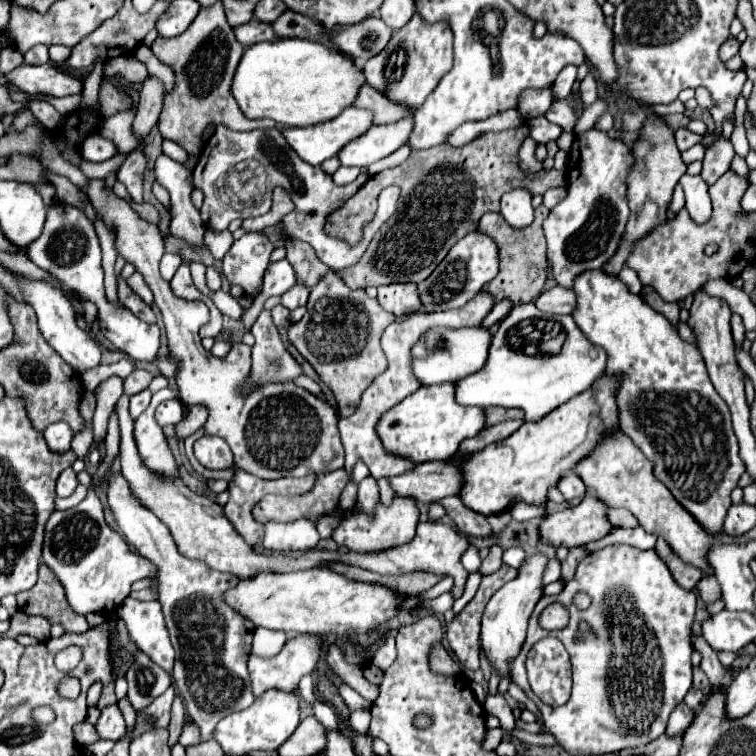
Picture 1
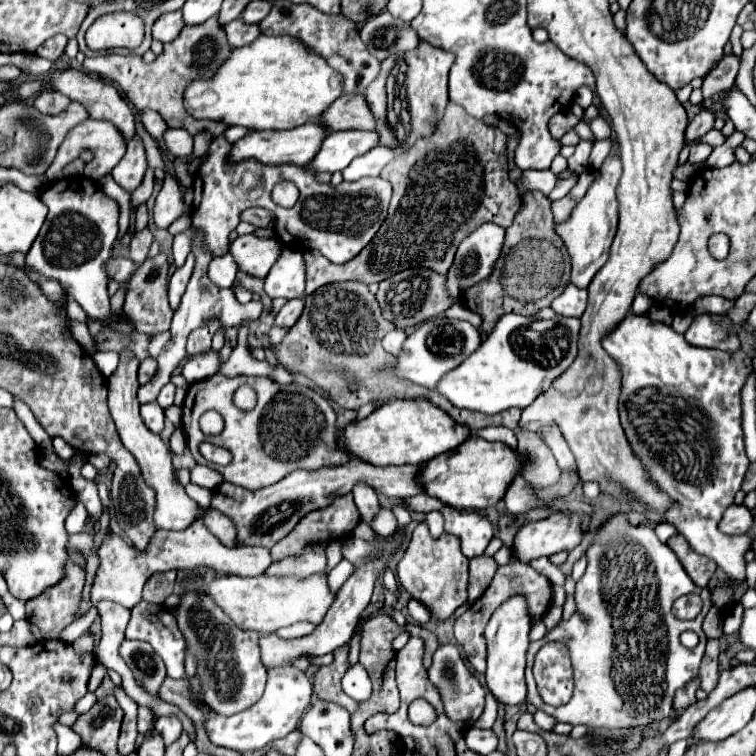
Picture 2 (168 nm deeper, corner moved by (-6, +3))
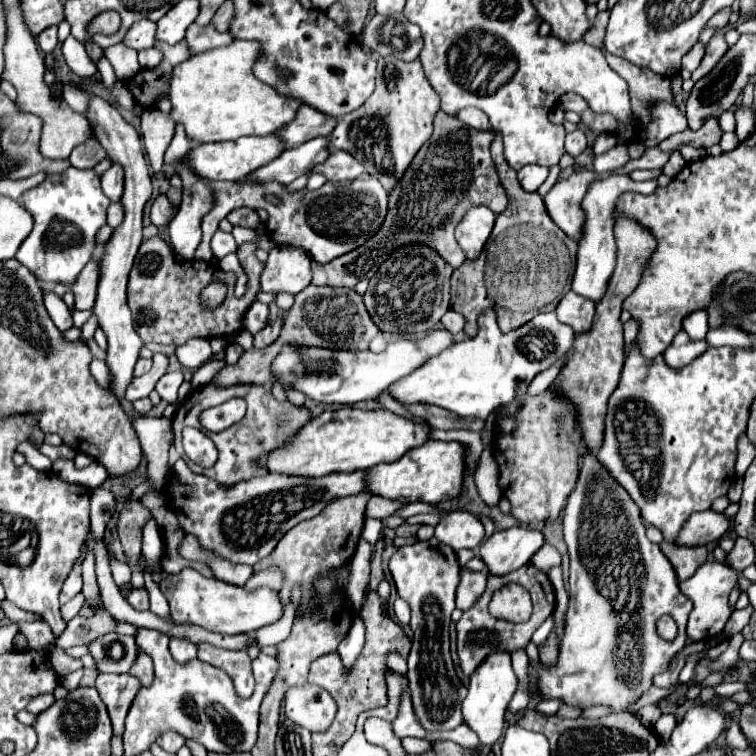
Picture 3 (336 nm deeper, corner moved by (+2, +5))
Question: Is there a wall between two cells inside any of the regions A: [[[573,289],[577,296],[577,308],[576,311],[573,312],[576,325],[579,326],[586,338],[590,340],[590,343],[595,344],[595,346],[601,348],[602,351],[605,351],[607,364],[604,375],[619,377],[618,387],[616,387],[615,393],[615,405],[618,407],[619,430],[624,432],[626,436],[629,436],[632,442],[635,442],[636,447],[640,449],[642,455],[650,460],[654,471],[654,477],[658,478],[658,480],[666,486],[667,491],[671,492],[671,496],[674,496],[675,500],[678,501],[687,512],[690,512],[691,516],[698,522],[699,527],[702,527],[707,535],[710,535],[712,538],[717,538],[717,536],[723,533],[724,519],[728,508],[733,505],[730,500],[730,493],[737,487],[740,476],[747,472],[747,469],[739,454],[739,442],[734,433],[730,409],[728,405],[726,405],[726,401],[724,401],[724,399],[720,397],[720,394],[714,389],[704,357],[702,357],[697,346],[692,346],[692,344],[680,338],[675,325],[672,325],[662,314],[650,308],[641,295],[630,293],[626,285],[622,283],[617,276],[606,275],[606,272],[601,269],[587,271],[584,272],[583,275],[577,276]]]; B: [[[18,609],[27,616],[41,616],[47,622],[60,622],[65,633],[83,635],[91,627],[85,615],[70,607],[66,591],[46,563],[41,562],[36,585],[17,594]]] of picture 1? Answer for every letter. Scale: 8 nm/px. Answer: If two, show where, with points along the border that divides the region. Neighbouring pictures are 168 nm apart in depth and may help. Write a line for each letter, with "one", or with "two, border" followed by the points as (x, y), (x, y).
A: one
B: one

